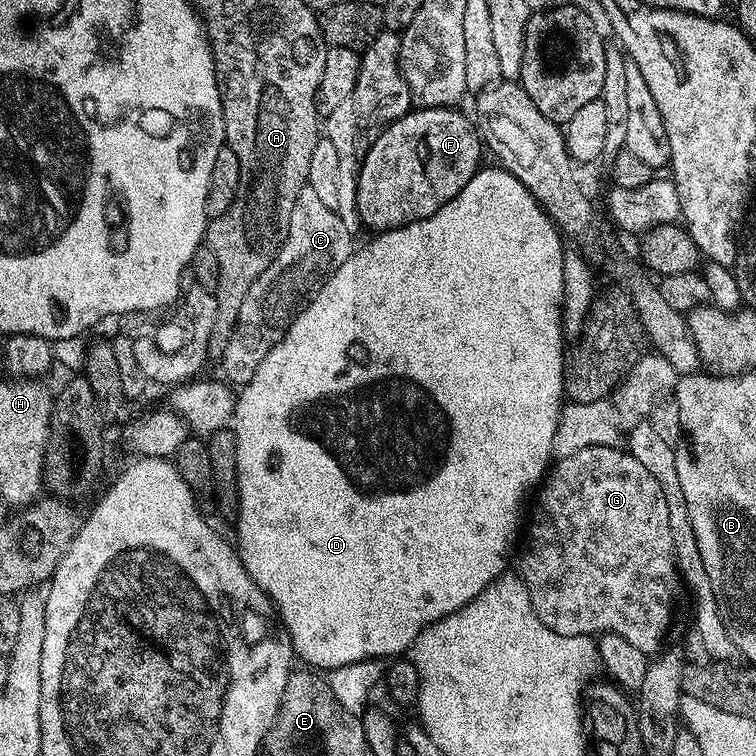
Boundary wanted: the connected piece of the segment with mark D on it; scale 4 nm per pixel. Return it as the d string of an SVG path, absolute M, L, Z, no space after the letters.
M481 167L462 186L462 190L442 210L430 214L430 218L419 220L413 224L404 224L401 228L392 228L389 232L375 233L369 244L364 244L355 249L352 255L334 270L318 291L300 308L292 324L280 341L270 350L254 378L250 378L248 384L239 389L236 397L236 415L234 417L234 431L236 434L236 489L240 503L236 510L234 523L236 523L236 536L240 539L238 551L244 568L250 574L250 578L263 590L273 605L280 607L278 620L283 631L292 642L293 653L305 660L305 665L316 670L331 670L346 666L350 663L358 663L363 660L376 657L396 658L407 653L418 634L429 624L436 624L442 618L454 614L459 608L464 608L482 590L486 590L500 576L505 575L504 559L508 556L508 543L516 532L516 523L520 520L519 508L523 506L524 499L532 487L543 481L550 468L553 459L552 448L557 447L556 431L560 421L560 409L565 403L564 394L564 365L566 363L566 339L563 330L563 266L566 255L565 241L562 233L553 217L549 216L544 205L532 195L531 190L522 183L514 174L504 171L503 167Z

